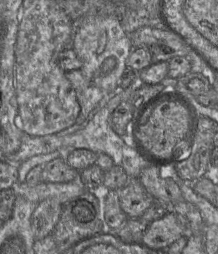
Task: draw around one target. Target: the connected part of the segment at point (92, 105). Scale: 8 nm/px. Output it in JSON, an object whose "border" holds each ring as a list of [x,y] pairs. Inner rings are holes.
{"border":[[[81,70],[65,72],[65,75],[75,90],[77,101],[80,105],[80,113],[76,119],[77,124],[85,124],[93,112],[111,94],[92,85],[83,75]]]}

